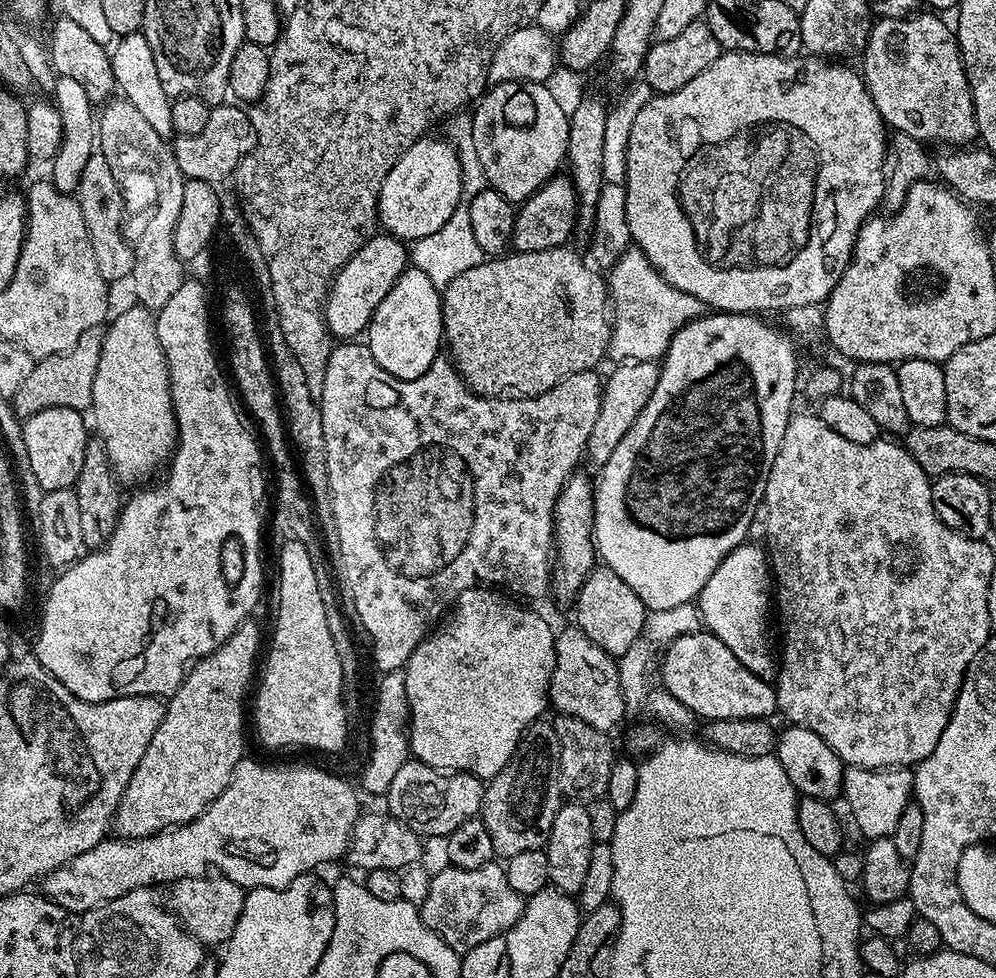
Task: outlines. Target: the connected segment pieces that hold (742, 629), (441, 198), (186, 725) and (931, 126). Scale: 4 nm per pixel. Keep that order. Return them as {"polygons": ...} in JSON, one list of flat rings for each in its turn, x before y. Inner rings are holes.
{"polygons":[[[745,542,726,556,718,570,714,570,698,597,703,627,720,638,747,670,761,677,767,677,774,668,772,636,768,633,768,608,770,612,773,592,767,551,759,543]],[[432,134,425,135,416,140,414,146,410,146,410,150,406,150,406,154,402,154,402,158,398,158,398,162,394,162,390,174,386,174,386,178,382,182,380,197,376,203,379,227,387,235,405,242,415,242,432,236,442,230,446,222,449,222,451,216,461,207,460,195,465,195,465,192,463,171,460,169,457,149,451,143,448,145,444,140,435,140]],[[245,619,237,624,236,631,232,632,228,638,221,644,216,646,208,656,202,656,189,667,183,682,178,686,178,690,167,701,164,717,158,726,158,730,154,730,154,738,150,738,150,746,146,746,146,754,142,754,142,762,138,762,138,766,134,770,134,774,130,778,127,790,122,794,120,804,116,808,114,817,114,832,117,837,125,840,137,840,138,838,146,838,153,836,159,832,163,832,165,828,177,828,180,824,189,824,194,818,198,818,198,814,202,814,208,807,218,798,218,794,222,794,222,790,226,790,226,786,230,786,230,778,234,774,234,770,238,766,238,762,245,755,244,752,244,695,248,692,248,683,252,680,252,671,257,671,258,660,256,664,256,651,260,648,260,628,254,621]],[[913,14,903,20,880,18,872,25,868,45,862,53,862,75,870,98,889,129,910,134,921,142,933,140,944,146,968,146,979,137,978,122,974,114,972,91,966,78,964,63,955,31,939,20,939,15]]]}

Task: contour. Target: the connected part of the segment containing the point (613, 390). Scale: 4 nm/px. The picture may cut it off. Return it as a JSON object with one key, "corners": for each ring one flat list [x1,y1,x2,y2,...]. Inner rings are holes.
{"corners":[[629,360,615,366,617,368,604,380,604,398,598,410,598,422,594,422,594,430,590,430,586,449,587,459,592,459,596,466,603,466,610,454,614,454,614,446,618,446,626,430,630,430,638,414,642,414,646,402,650,402,660,377,661,365,655,360]]}

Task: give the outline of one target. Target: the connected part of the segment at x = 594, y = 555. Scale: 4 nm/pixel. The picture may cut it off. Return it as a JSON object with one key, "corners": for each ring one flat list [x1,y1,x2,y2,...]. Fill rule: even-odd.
{"corners":[[574,474,564,483,556,500,554,521,554,592,568,602,575,601,592,569,597,567,598,553,594,543,596,494,593,481,581,474]]}

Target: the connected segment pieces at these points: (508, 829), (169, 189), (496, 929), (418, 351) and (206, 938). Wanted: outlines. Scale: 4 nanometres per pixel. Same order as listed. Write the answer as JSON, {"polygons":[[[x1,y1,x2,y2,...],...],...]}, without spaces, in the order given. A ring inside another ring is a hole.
{"polygons":[[[541,718,532,724,524,731,523,738,518,742,516,747,516,754,512,757,512,761,506,765,503,770,497,774,497,776,492,777,491,780,487,781,484,790,484,807,482,809,482,819,486,830,490,830,490,838,494,842,494,850,496,851,497,857,507,858,513,856,514,854,522,854,526,850,538,850,539,848,544,848,548,843,550,838,550,826,554,826,554,814,558,814,560,805,562,803,562,793,560,790,560,739,556,733,555,723,549,722,547,724,547,719]],[[125,99,109,101,102,109,102,114,98,116,98,132,104,136,104,153,110,168,115,176,120,176,120,188,123,190,125,203,134,202,136,210,131,211,124,221,124,239,131,246,134,254,134,266,130,277,130,285,137,298,135,300,141,307,148,308,153,312,159,311,162,306,170,302,171,295,178,287,184,284,186,273,184,273,184,262,175,250,174,238,178,218,182,210,184,199,184,188,186,178,181,173,181,168,177,164,176,155,168,145,165,137,160,136,149,125,147,119,139,113,134,106]],[[493,862,478,866,478,870,444,866,440,873,433,875,426,902,418,905,424,925,458,954,474,950,474,946,490,942,495,936,504,936,524,912,525,897,510,886,504,868,498,865]],[[405,268,398,282,378,302,366,329,366,343,370,354,394,378,417,380,441,355,444,339,444,309,442,292,422,270],[368,336,368,337,367,337]],[[219,874,178,880,171,885,171,888,172,904,170,903,170,908,176,919,183,924,184,929,205,946,211,946,211,944,227,945,228,939,234,934,238,918,242,914,245,889,230,882,230,878]]]}

